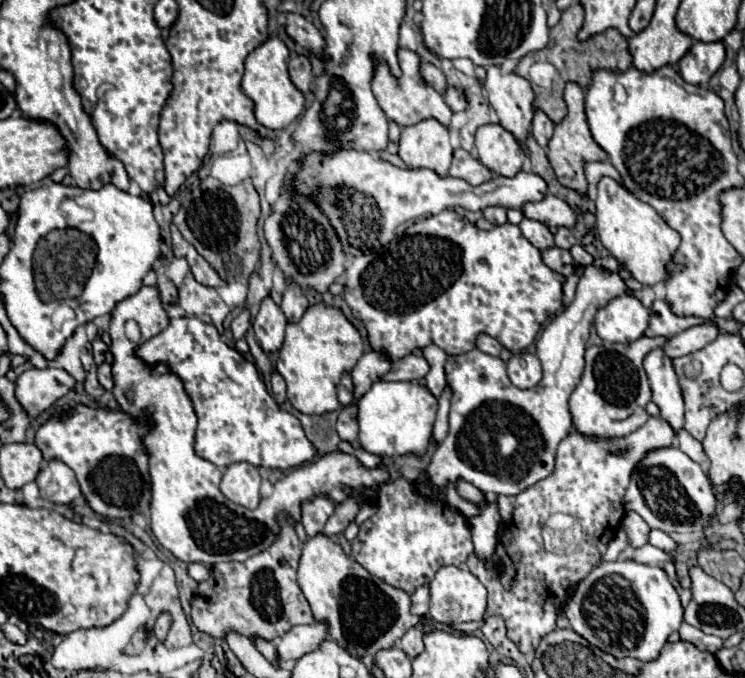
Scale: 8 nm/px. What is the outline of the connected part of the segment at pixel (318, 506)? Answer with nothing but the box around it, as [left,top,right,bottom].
[303,496,335,538]

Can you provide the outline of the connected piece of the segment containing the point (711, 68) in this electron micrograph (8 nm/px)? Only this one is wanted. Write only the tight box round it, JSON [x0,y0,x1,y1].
[679,42,725,86]

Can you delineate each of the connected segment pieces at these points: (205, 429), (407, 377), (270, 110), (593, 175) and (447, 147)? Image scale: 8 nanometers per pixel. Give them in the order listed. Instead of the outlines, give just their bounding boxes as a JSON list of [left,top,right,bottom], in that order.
[[135,316,315,470],[381,356,429,382],[243,38,305,130],[585,162,621,186],[399,118,453,176]]

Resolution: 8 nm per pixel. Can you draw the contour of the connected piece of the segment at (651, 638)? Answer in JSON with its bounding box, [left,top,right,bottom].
[563,560,683,662]

